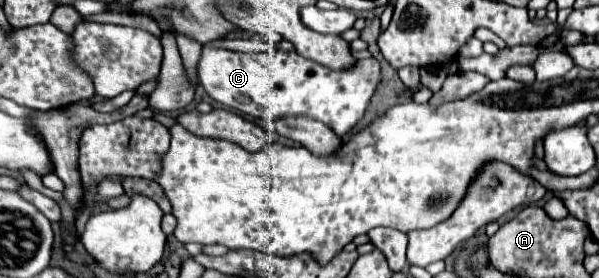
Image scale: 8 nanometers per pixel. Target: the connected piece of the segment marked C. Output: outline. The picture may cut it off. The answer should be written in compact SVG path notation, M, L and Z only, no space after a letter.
M203 47L197 63L197 75L209 97L217 103L251 117L273 123L281 117L311 117L329 125L337 135L345 135L365 113L379 81L379 61L357 59L353 67L333 71L299 53L239 53L215 47Z

